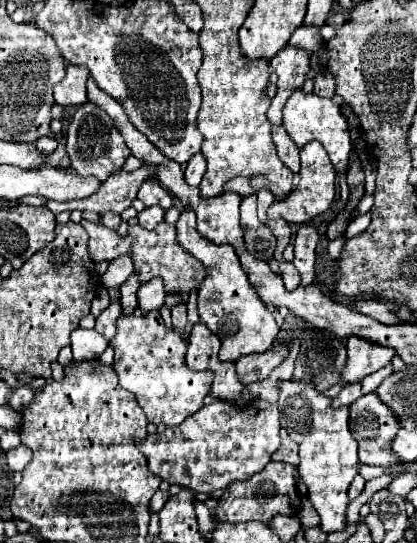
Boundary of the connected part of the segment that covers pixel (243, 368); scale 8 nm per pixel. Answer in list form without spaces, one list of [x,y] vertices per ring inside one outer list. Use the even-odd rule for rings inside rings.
[[[283,343],[273,345],[267,353],[261,353],[261,355],[245,355],[245,357],[241,357],[235,363],[235,367],[237,367],[237,379],[241,379],[243,385],[253,383],[253,381],[261,381],[285,357],[287,357],[287,345],[283,345]]]

